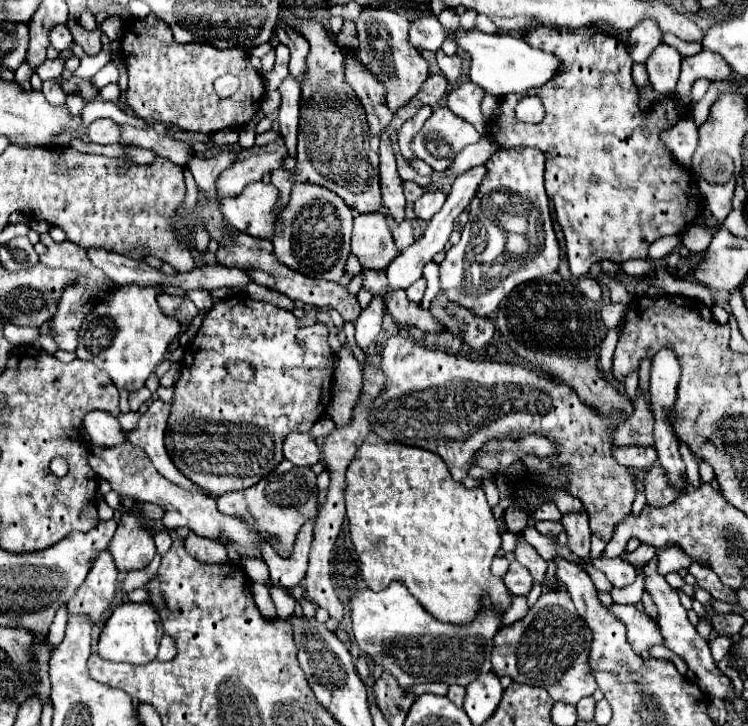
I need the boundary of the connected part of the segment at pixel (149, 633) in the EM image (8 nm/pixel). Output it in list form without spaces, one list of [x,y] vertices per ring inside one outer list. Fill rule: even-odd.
[[[146,601],[146,603],[122,603],[116,607],[106,621],[100,641],[98,641],[98,655],[106,661],[114,663],[130,663],[130,665],[146,665],[156,659],[160,639],[164,635],[162,619],[158,615],[158,609]]]

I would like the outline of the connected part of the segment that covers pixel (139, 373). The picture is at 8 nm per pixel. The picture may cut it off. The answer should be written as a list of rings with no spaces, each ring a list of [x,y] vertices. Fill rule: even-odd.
[[[162,285],[118,287],[108,295],[106,303],[96,305],[80,327],[84,339],[80,339],[76,355],[80,359],[90,359],[98,369],[106,371],[120,391],[134,393],[142,389],[150,373],[164,359],[170,341],[180,333],[180,323],[160,311],[156,303],[158,293],[162,293]]]

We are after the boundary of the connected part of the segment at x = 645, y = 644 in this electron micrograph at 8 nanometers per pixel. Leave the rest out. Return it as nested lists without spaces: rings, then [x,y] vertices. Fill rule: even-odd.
[[[612,605],[610,611],[626,623],[628,641],[636,653],[648,651],[654,645],[664,645],[664,637],[658,623],[646,613],[638,611],[634,605]]]

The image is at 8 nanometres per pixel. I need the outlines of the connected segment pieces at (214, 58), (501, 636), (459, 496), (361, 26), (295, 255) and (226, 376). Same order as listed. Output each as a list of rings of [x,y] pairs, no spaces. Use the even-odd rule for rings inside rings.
[[[152,13],[146,19],[132,21],[126,27],[126,33],[120,43],[122,43],[124,57],[126,57],[128,79],[130,79],[130,87],[126,91],[126,105],[136,117],[140,117],[144,121],[162,121],[162,123],[178,125],[180,129],[190,131],[190,133],[212,135],[214,131],[224,129],[224,127],[242,129],[244,125],[248,125],[252,121],[252,117],[260,109],[262,97],[266,93],[264,77],[262,77],[262,73],[258,73],[252,67],[248,53],[244,49],[238,49],[238,47],[216,49],[216,47],[204,45],[204,43],[178,43],[178,41],[174,41],[172,29],[168,27],[168,23],[164,23],[162,19],[158,19]],[[220,73],[232,73],[240,79],[240,89],[236,91],[236,95],[232,95],[228,99],[220,99],[214,93],[212,83],[216,77],[220,77]]]
[[[548,591],[540,595],[524,619],[496,633],[492,667],[498,677],[510,675],[516,683],[544,687],[554,701],[576,705],[582,697],[596,691],[596,681],[588,671],[588,663],[584,663],[590,643],[592,631],[582,625],[568,591]]]
[[[370,433],[346,471],[346,511],[360,571],[372,591],[382,591],[392,581],[402,581],[432,617],[452,625],[472,623],[484,609],[484,599],[490,599],[492,609],[498,613],[506,613],[510,607],[512,593],[504,581],[490,571],[492,559],[500,549],[500,531],[494,511],[484,491],[466,489],[454,481],[446,463],[436,453],[402,443],[384,443],[376,433]]]
[[[366,7],[360,19],[356,21],[358,31],[358,59],[360,63],[386,87],[386,105],[392,115],[404,107],[422,87],[428,77],[428,63],[426,59],[406,41],[410,21],[390,9],[372,9]]]
[[[294,183],[290,203],[282,209],[272,237],[276,257],[294,271],[326,281],[340,281],[350,255],[352,209],[332,191],[316,183]]]
[[[228,297],[224,301],[214,303],[214,307],[208,311],[208,315],[202,321],[202,327],[198,329],[194,341],[190,343],[190,347],[186,349],[186,355],[182,359],[182,371],[178,381],[174,383],[174,413],[178,413],[178,431],[168,431],[168,439],[166,439],[166,449],[174,461],[174,465],[178,467],[178,471],[188,477],[194,485],[198,485],[200,489],[208,491],[210,495],[218,497],[222,493],[228,491],[236,491],[236,489],[244,489],[244,487],[252,487],[256,485],[260,479],[264,479],[264,475],[268,475],[268,471],[274,471],[278,467],[278,463],[284,459],[282,455],[282,445],[288,433],[292,431],[310,431],[310,427],[316,423],[316,419],[328,409],[330,405],[330,385],[332,385],[332,371],[334,371],[334,353],[330,349],[330,345],[326,343],[328,339],[328,329],[322,323],[310,325],[310,327],[300,327],[298,319],[294,317],[292,311],[274,307],[270,303],[262,303],[262,301],[254,301],[250,297]],[[228,361],[246,361],[250,363],[252,371],[254,371],[254,379],[250,383],[242,383],[238,379],[234,379],[226,365]]]

